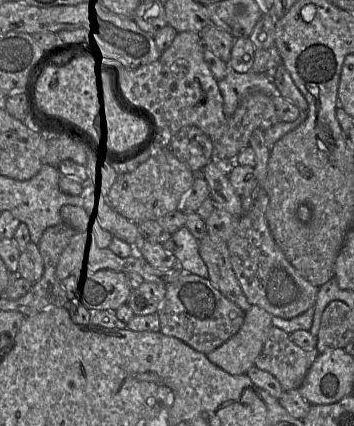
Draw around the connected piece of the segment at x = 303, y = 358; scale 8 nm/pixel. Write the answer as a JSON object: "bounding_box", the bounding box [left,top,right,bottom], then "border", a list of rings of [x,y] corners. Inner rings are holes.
{"bounding_box":[254,325,318,391],"border":[[[272,325],[254,365],[272,374],[288,391],[299,389],[318,355],[316,348],[302,349],[291,340],[290,334]]]}

